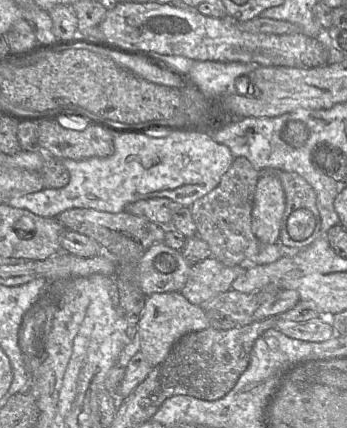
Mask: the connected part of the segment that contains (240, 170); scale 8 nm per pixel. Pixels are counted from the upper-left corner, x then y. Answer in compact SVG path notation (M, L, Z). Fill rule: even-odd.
M236 157L217 187L190 207L197 236L207 243L211 257L225 266L245 265L260 250L260 242L251 229L253 199L260 174L247 158Z

